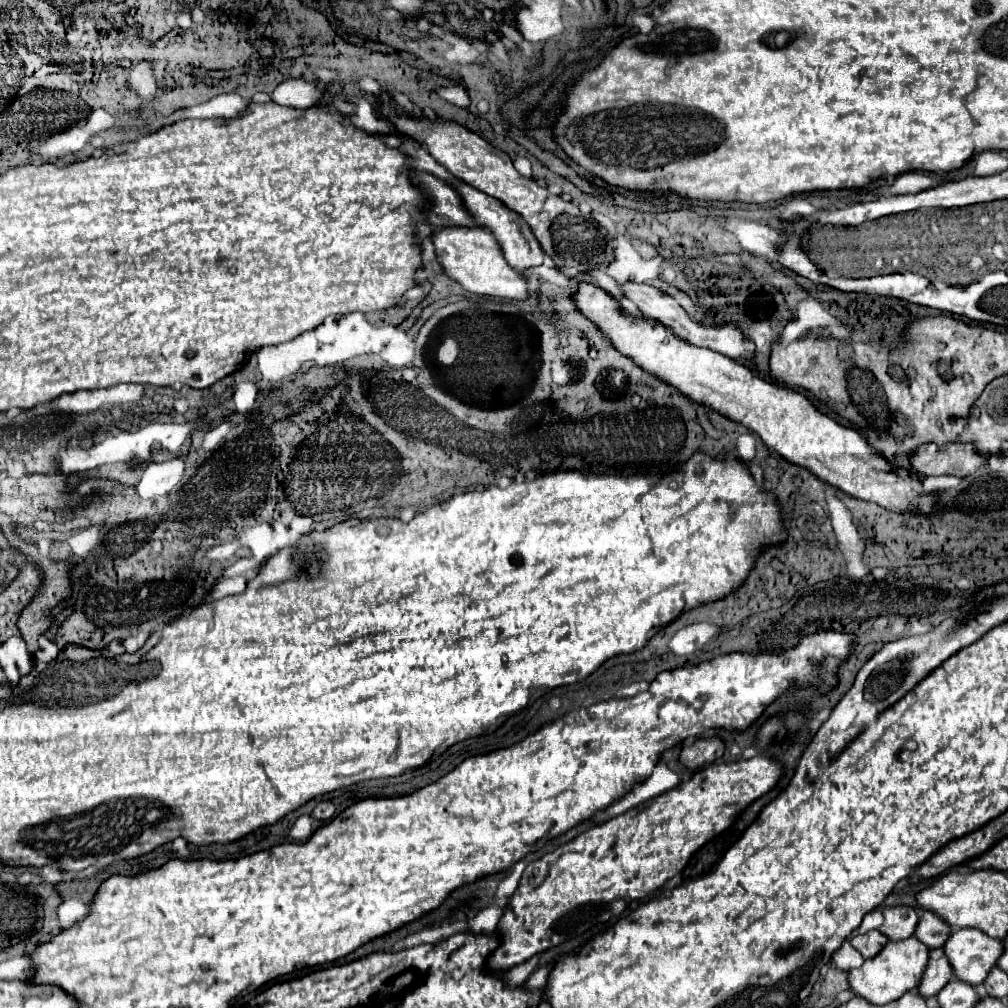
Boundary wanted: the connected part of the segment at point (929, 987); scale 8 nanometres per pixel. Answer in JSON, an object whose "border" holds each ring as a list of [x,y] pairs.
{"border":[[[944,949],[930,951],[930,963],[920,981],[920,995],[934,997],[938,991],[952,979],[952,965],[948,965],[948,957],[944,957]]]}

